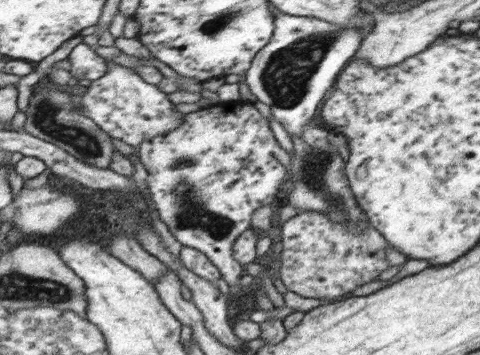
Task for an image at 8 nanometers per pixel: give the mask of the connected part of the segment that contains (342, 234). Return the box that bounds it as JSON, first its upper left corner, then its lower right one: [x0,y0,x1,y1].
[279,211,391,303]

